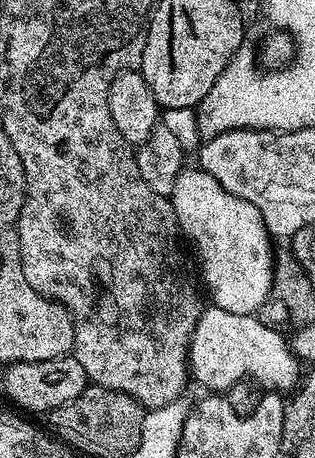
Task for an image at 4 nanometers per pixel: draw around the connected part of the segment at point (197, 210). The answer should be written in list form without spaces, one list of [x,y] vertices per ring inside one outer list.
[[[184,166],[183,172],[177,177],[177,185],[173,185],[170,195],[171,207],[179,222],[179,230],[184,236],[191,238],[195,246],[195,255],[199,258],[197,271],[201,276],[202,286],[206,294],[211,294],[210,302],[229,313],[249,315],[258,312],[260,305],[269,297],[271,282],[275,272],[275,256],[273,254],[273,236],[267,230],[266,223],[256,205],[243,200],[233,193],[227,192],[207,171],[198,166]]]

